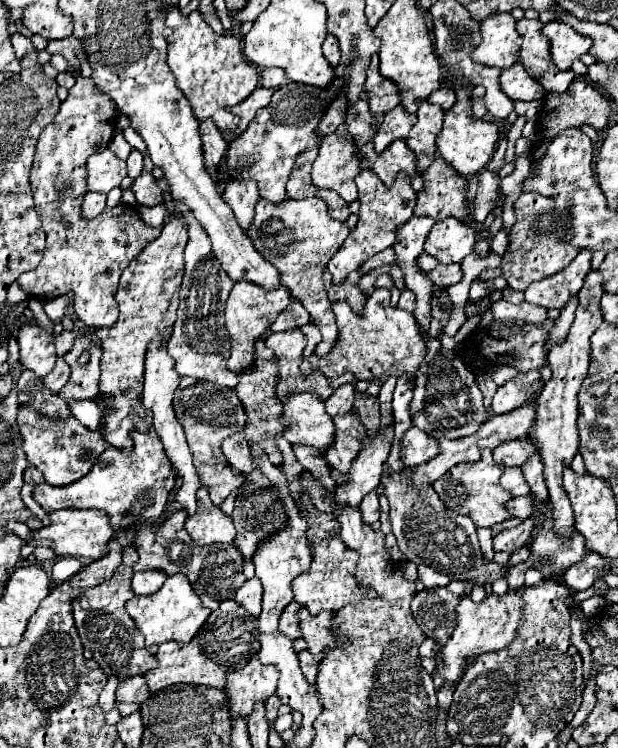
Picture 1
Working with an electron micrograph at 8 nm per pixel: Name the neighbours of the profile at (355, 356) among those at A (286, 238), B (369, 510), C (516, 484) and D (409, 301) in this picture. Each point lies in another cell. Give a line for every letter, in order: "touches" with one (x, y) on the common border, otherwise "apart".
A: touches (337, 336)
B: apart
C: apart
D: touches (405, 310)

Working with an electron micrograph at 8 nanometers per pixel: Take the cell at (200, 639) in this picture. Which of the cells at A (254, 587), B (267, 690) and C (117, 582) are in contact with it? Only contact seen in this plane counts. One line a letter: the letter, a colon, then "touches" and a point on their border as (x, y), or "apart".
A: touches (244, 608)
B: touches (237, 669)
C: touches (154, 667)

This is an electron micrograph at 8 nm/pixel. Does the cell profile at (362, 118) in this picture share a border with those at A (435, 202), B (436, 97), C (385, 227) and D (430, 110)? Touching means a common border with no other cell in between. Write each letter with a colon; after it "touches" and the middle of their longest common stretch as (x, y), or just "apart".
A: apart
B: apart
C: apart
D: apart

